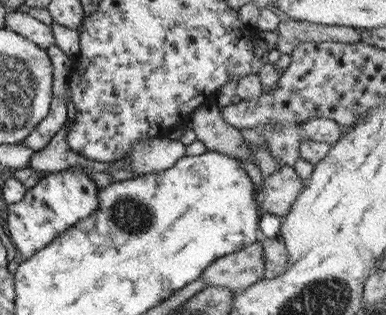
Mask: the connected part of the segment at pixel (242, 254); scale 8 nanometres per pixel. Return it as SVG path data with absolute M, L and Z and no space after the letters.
M257 241L236 253L217 259L203 271L200 278L207 283L205 288L218 286L236 294L258 283L264 274L264 255Z

